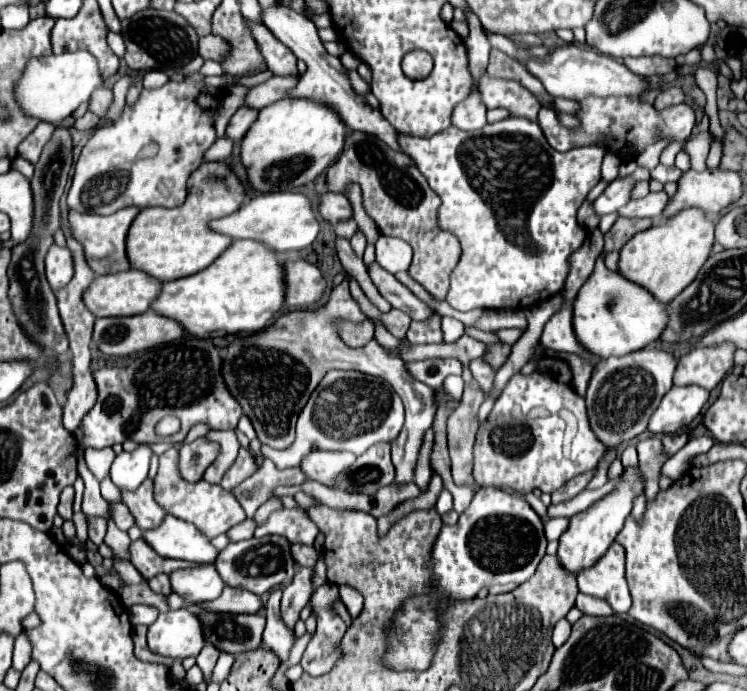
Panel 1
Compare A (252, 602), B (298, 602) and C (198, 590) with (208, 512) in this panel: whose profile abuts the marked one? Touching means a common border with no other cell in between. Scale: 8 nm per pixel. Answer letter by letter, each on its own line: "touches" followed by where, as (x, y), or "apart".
A: apart
B: apart
C: apart

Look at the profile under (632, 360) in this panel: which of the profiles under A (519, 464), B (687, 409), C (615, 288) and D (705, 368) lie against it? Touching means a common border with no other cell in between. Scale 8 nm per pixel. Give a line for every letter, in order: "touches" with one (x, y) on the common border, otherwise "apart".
A: touches (591, 426)
B: touches (655, 409)
C: touches (625, 354)
D: touches (674, 373)

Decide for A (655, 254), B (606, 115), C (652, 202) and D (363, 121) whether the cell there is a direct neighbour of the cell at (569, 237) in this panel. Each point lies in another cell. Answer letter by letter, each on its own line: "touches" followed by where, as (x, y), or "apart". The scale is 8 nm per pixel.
A: apart
B: touches (571, 148)
C: apart
D: touches (399, 143)

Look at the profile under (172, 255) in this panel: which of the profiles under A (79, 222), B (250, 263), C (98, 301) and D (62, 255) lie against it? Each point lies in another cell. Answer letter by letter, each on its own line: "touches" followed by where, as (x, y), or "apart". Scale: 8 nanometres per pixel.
A: touches (126, 239)
B: touches (202, 269)
C: touches (148, 273)
D: apart

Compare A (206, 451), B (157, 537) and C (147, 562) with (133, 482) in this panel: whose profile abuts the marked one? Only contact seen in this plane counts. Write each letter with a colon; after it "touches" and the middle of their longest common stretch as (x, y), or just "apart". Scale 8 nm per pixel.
A: apart
B: apart
C: apart

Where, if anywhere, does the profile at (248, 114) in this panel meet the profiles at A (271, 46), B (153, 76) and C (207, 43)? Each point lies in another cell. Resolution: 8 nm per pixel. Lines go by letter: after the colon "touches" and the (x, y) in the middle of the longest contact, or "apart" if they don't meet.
A: apart
B: apart
C: apart

